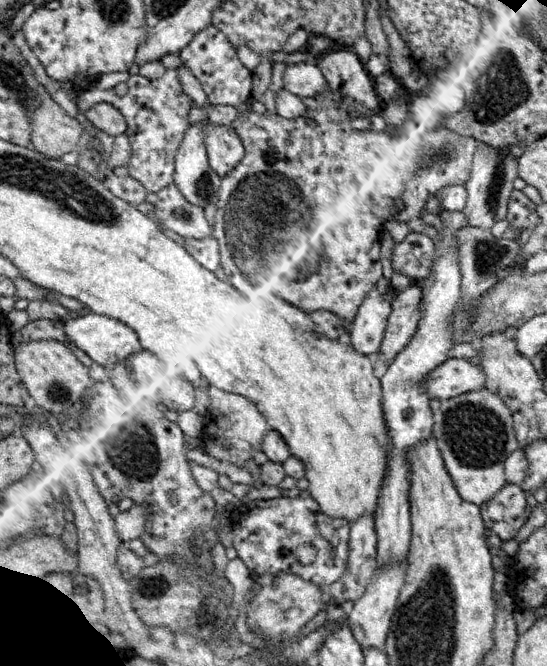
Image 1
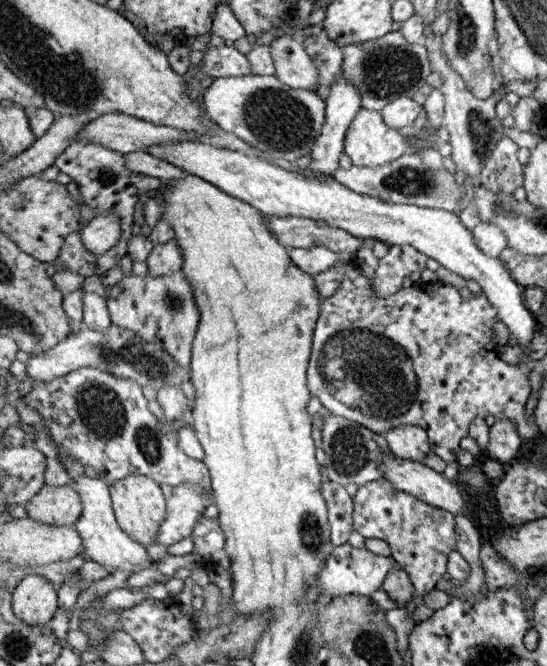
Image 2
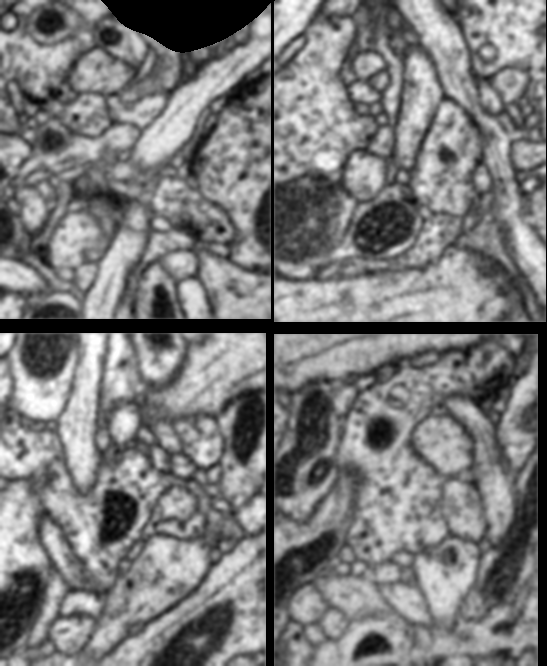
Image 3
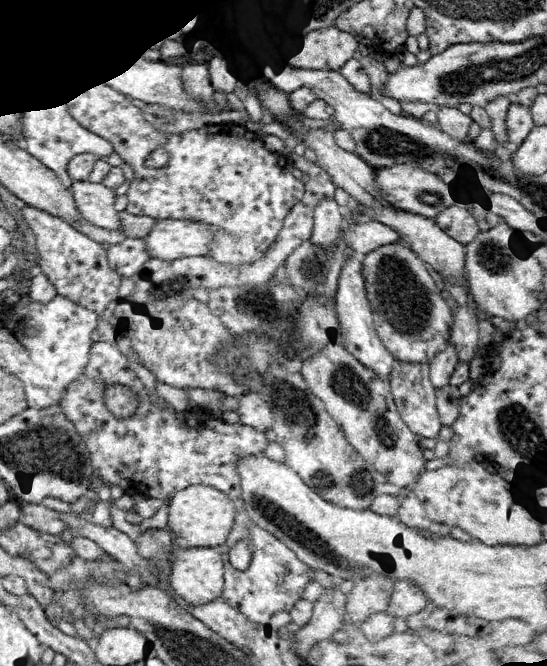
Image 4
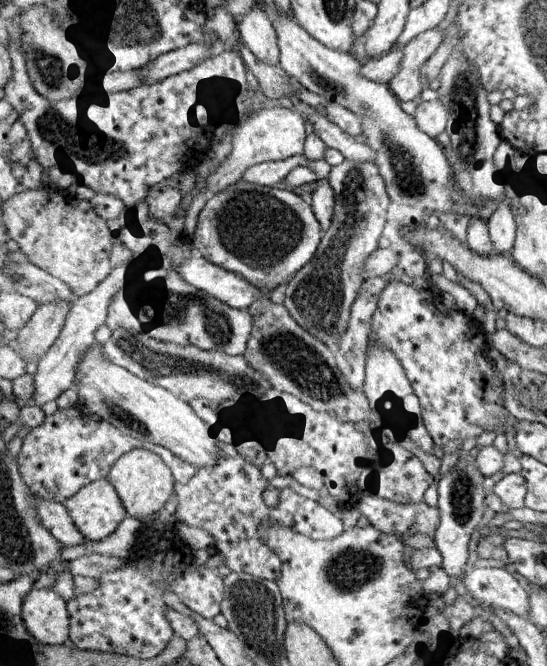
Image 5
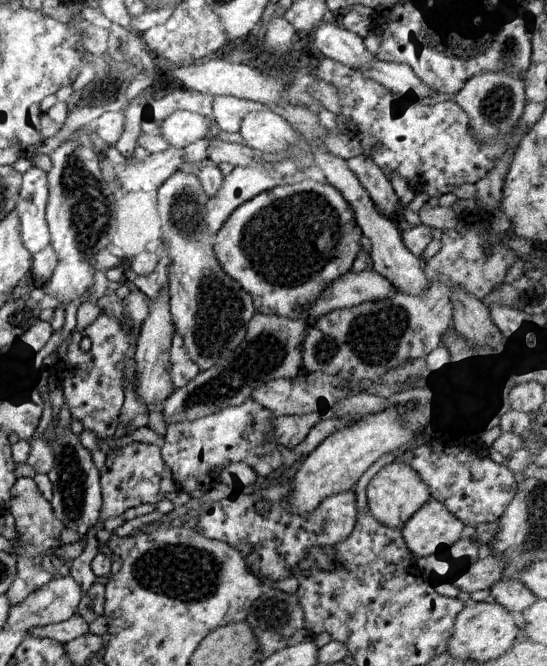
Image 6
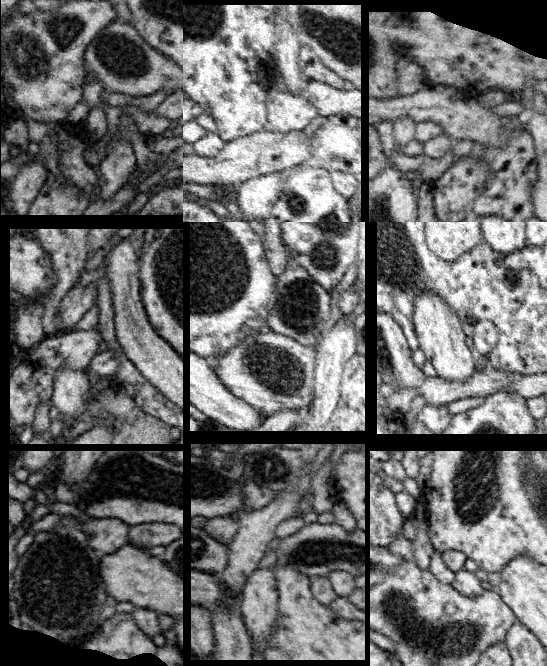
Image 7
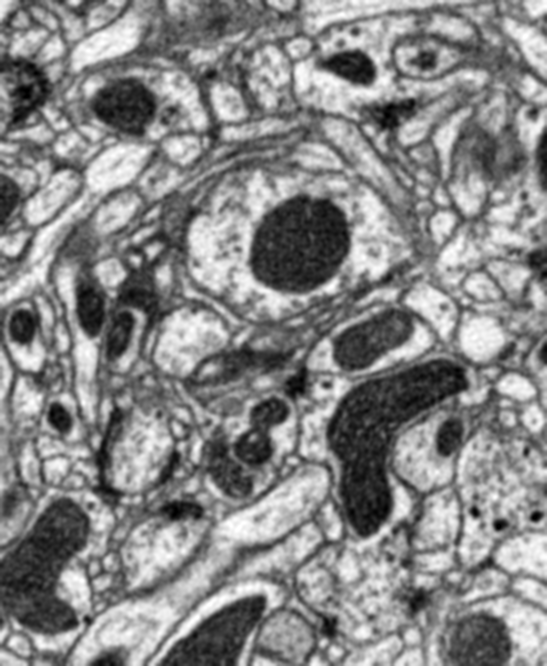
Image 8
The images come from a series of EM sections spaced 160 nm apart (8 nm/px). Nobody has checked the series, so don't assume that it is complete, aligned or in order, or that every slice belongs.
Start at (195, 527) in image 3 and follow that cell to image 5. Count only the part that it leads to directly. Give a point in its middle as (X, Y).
(123, 143)

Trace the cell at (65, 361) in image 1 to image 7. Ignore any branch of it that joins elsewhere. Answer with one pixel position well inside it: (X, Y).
(449, 229)

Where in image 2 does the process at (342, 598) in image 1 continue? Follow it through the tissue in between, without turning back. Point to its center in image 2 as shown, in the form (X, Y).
(138, 162)

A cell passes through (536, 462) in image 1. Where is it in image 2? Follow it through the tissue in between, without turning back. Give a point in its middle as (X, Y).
(293, 68)

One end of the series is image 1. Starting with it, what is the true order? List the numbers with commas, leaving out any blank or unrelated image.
1, 2, 3, 4, 5, 6, 7, 8

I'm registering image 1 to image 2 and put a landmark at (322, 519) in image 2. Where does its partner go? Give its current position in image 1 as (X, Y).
(118, 206)

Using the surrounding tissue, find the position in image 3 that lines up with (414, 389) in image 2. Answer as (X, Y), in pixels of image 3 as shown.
(315, 169)

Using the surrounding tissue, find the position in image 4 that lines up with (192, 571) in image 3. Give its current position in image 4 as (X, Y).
(481, 523)

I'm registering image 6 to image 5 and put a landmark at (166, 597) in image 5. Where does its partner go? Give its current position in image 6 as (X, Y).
(368, 612)

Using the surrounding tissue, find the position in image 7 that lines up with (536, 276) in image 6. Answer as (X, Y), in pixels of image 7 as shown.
(278, 68)

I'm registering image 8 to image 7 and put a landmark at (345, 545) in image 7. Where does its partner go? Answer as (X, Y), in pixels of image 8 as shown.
(85, 458)

